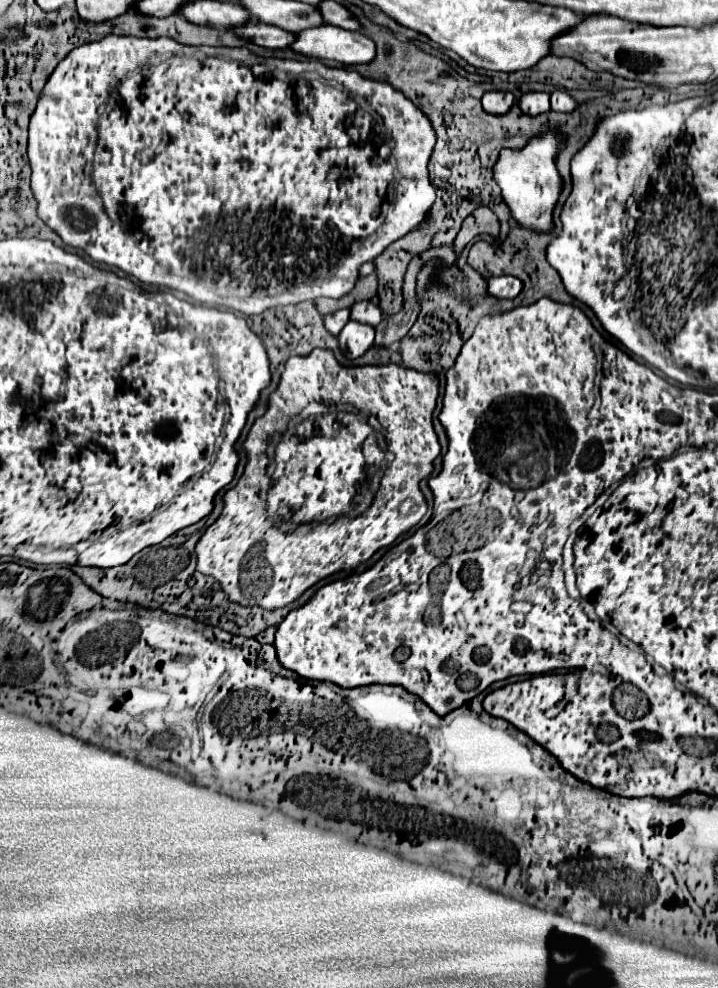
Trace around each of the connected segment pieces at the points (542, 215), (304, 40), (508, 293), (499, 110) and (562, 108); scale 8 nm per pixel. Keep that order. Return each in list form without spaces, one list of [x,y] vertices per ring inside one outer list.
[[[544,132],[544,136],[536,136],[522,150],[502,150],[500,158],[494,166],[494,178],[502,188],[502,198],[512,210],[512,218],[530,230],[546,232],[552,224],[552,210],[558,202],[558,194],[562,188],[562,180],[556,170],[556,152],[560,152],[560,136],[556,132]]]
[[[330,24],[300,30],[296,34],[294,42],[288,48],[292,48],[296,54],[302,54],[302,56],[308,56],[308,58],[334,60],[334,62],[340,62],[340,64],[366,64],[376,56],[376,46],[368,36],[344,30],[344,28],[336,28],[336,26],[330,26]]]
[[[498,276],[486,280],[486,292],[494,298],[516,298],[522,290],[522,282],[514,276]]]
[[[486,92],[482,96],[482,106],[488,114],[502,116],[506,114],[514,104],[514,96],[510,92]]]
[[[558,90],[552,92],[550,102],[552,102],[552,110],[556,112],[574,112],[578,108],[578,102],[568,92],[558,92]]]

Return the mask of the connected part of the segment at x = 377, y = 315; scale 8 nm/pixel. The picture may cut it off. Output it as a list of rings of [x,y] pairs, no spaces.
[[[364,300],[364,302],[358,302],[350,308],[350,320],[356,320],[356,322],[368,324],[368,326],[378,326],[382,320],[382,312],[376,304]]]

